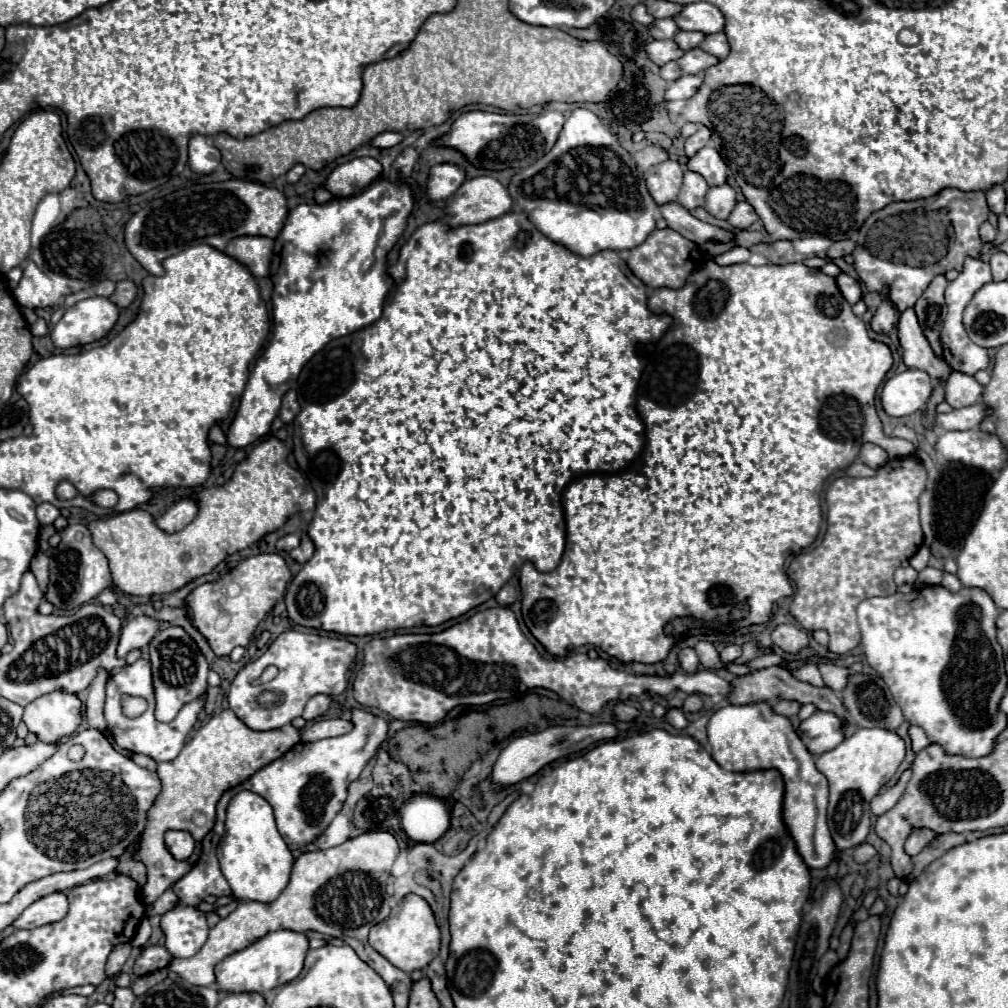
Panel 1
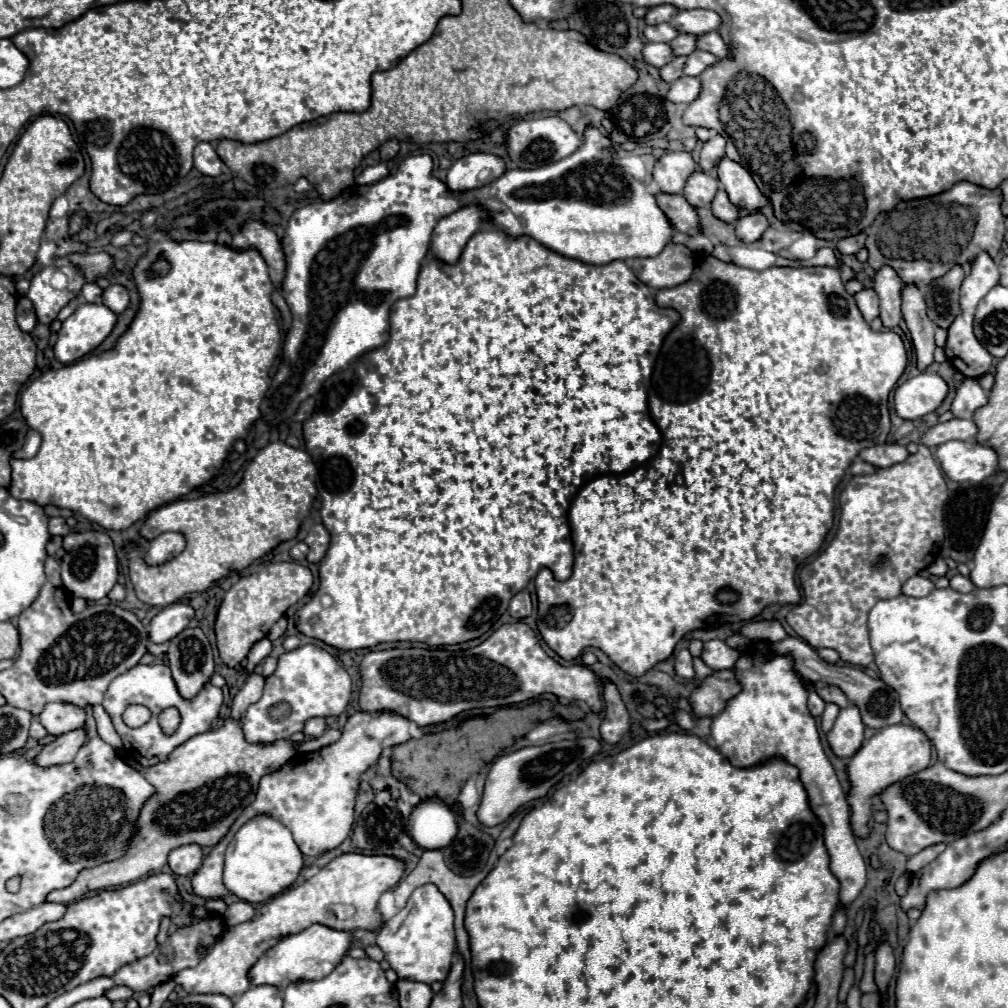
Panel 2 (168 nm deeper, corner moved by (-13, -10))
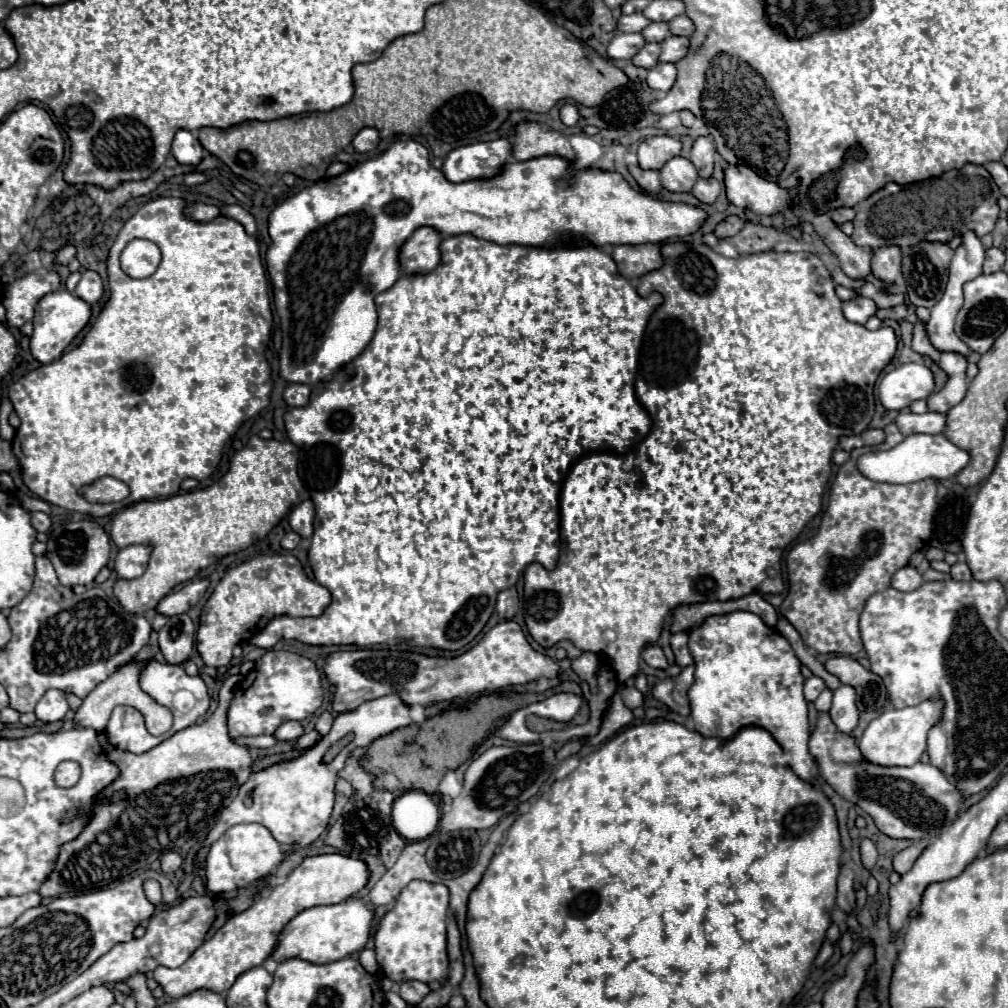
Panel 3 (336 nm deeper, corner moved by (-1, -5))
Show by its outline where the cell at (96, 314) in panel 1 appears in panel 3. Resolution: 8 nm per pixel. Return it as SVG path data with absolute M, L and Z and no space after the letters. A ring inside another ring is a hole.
M54 291L44 295L36 305L36 315L32 319L34 331L30 335L30 353L40 363L50 363L62 355L70 341L86 327L90 319L90 305L84 303L70 291Z

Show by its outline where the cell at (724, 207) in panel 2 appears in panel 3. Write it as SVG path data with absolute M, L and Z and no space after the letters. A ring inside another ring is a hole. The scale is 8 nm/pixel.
M714 177L698 179L698 181L694 183L694 187L692 187L692 195L694 195L700 203L704 203L704 205L712 205L712 203L718 199L720 191L722 191L722 185L720 185Z

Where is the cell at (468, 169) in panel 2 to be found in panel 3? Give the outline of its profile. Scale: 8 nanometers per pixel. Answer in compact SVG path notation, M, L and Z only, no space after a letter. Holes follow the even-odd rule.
M500 137L496 141L472 143L458 147L448 153L442 171L448 181L462 183L472 179L492 179L496 177L504 163L512 157L512 145L508 139Z

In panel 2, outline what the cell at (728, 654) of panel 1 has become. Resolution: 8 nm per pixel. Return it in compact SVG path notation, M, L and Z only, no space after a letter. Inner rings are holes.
M710 640L704 642L704 652L702 652L702 660L714 668L714 670L732 670L738 662L742 654L730 646L726 646L726 642L722 640Z

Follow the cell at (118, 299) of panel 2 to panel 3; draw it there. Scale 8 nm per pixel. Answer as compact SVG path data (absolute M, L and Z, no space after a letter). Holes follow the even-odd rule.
M86 269L86 271L82 273L82 279L78 281L74 293L76 293L80 299L84 299L86 303L96 303L96 301L102 297L102 293L104 293L100 275L98 275L96 271L88 271L88 269Z

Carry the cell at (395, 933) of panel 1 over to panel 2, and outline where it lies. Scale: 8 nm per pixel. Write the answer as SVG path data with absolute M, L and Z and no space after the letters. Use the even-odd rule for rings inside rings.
M432 884L416 888L408 900L406 913L400 910L390 922L386 922L386 926L378 932L376 944L382 948L386 962L400 978L424 984L444 982L450 972L456 948L454 916L450 904L446 902L444 896L440 896L438 888Z

